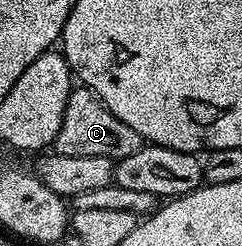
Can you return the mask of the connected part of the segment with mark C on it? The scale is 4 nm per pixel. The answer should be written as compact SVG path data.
M79 84L69 92L65 116L53 143L54 153L61 156L105 156L118 160L133 156L133 152L137 152L144 145L143 137L133 132L129 124L121 124L121 120L117 120L117 116L113 116L109 108L105 108L103 101L92 90Z

